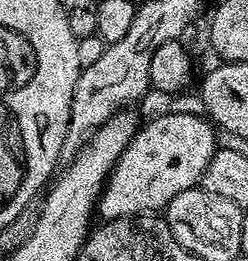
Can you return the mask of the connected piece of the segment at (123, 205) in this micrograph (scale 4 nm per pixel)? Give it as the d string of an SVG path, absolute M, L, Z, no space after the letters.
M172 111L169 115L150 120L137 130L108 174L108 182L104 184L98 204L101 220L159 212L167 208L168 202L178 197L178 193L186 193L186 189L203 180L206 165L210 165L218 149L218 131L203 114L200 115Z

